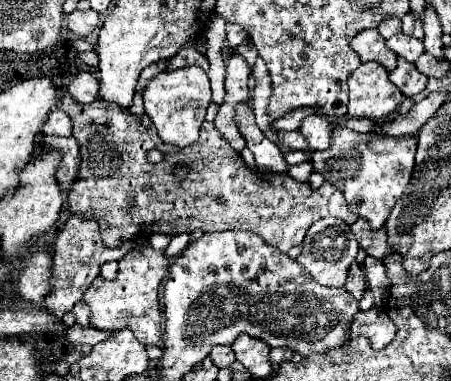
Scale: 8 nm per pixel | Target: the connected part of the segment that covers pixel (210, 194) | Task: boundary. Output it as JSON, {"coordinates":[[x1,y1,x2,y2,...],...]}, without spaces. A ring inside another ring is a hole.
{"coordinates":[[63,93,59,107,73,117,73,137,81,145,81,169,77,183,73,183,69,191,69,211,97,219,107,247,119,247,133,235,147,237,153,233,167,233,173,237,195,229,203,229,205,233,241,229,261,235,269,245,287,253,293,245,301,245,311,223,327,215,339,217,349,225,357,221,347,209,343,193,331,183,323,183,313,191,309,183,295,181,287,173,273,175,249,171,243,157,217,135,213,123,205,121,199,141,179,149,159,139,147,115,131,115,119,105,95,101,95,105,91,105,91,121,87,121,89,109,73,105,67,93],[159,143,167,159,165,163,151,165,147,161,147,151,159,147],[181,157,189,157,187,165,191,167,185,179,173,175,173,165,185,163],[221,167,227,167,227,181],[131,199,135,201,133,209,129,207]]}

